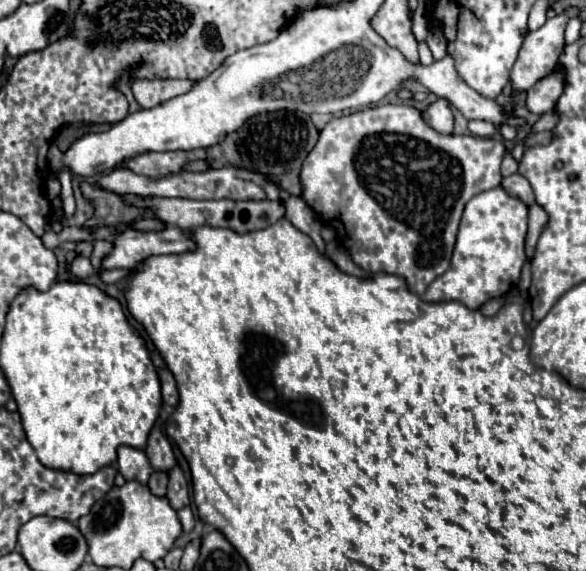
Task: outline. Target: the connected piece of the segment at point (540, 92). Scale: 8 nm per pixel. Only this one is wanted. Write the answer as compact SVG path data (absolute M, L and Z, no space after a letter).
M555 68L555 72L543 80L539 80L529 92L527 92L527 108L533 114L545 114L549 110L555 108L557 98L563 92L563 74L559 72L559 68Z

